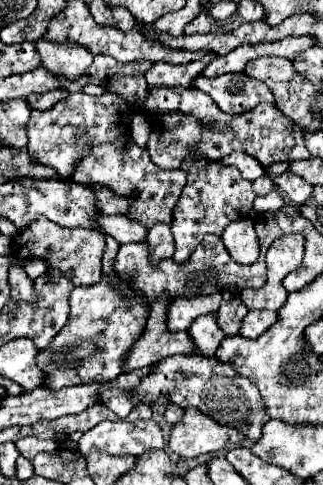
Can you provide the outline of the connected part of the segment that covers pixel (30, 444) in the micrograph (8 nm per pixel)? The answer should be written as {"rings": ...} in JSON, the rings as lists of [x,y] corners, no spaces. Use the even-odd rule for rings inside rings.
{"rings":[[[21,438],[17,444],[17,450],[21,452],[21,456],[25,456],[27,460],[33,460],[39,452],[55,452],[57,450],[57,442],[53,440],[39,440],[39,438]]]}

